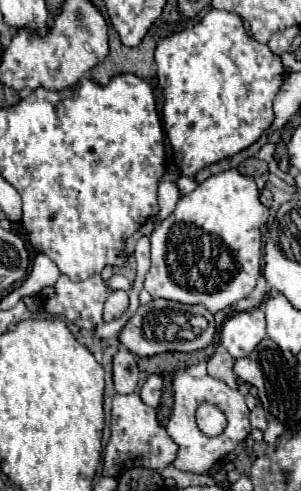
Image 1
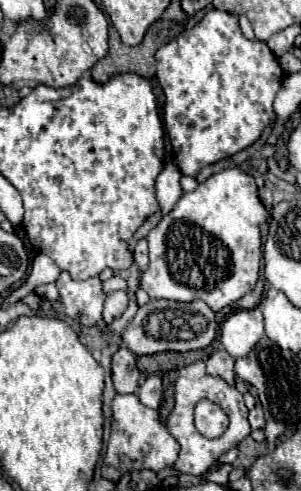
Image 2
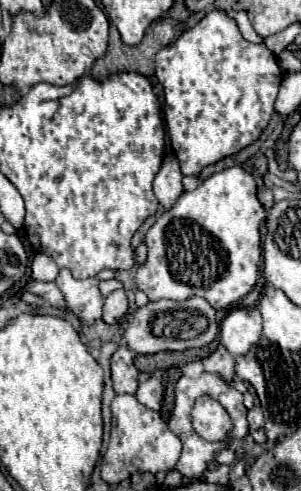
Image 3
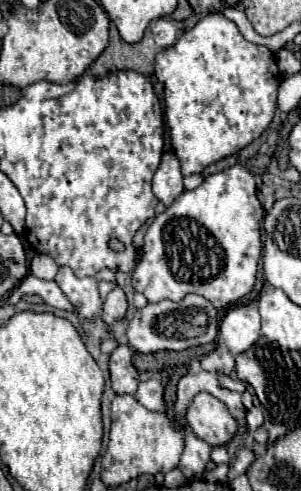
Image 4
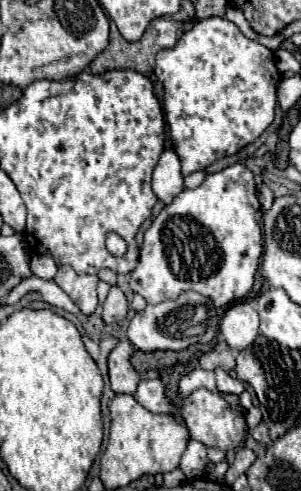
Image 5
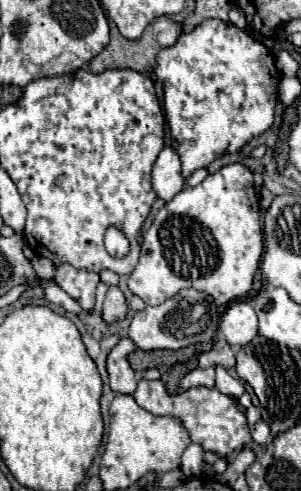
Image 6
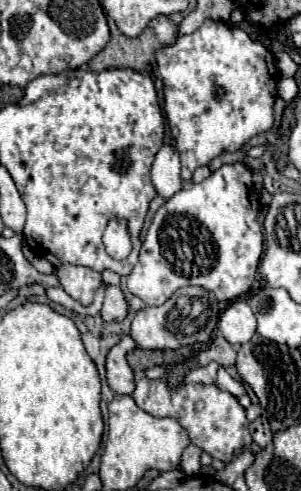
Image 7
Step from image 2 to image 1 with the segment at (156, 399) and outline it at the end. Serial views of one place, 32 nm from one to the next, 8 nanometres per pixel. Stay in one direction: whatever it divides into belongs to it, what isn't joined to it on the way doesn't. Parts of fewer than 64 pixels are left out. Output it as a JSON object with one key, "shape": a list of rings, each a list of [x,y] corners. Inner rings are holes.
{"shape":[[[158,374],[148,376],[148,380],[140,388],[140,396],[148,406],[156,408],[160,402],[160,396],[162,396],[162,376],[158,376]]]}

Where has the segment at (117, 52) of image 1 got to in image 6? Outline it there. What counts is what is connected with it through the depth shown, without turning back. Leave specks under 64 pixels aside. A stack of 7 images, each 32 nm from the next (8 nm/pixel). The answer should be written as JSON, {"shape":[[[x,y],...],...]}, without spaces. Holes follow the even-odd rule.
{"shape":[[[110,26],[110,44],[90,62],[90,70],[100,74],[112,68],[132,68],[142,74],[150,74],[156,66],[156,54],[160,44],[152,36],[152,26],[148,26],[140,40],[126,40],[120,36],[116,26]]]}

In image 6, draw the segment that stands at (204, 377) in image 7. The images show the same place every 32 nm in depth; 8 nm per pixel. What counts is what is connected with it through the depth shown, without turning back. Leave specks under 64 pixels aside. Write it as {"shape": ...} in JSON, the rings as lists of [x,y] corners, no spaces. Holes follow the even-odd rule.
{"shape":[[[195,368],[188,372],[182,380],[180,380],[180,388],[188,390],[194,386],[206,386],[206,388],[214,388],[214,368]]]}

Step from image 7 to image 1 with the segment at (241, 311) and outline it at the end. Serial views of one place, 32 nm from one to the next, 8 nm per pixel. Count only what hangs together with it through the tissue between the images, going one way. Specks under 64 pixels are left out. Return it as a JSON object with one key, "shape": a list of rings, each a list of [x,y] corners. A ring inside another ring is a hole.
{"shape":[[[260,308],[248,312],[236,312],[222,324],[220,342],[232,358],[248,356],[266,336],[264,312]]]}

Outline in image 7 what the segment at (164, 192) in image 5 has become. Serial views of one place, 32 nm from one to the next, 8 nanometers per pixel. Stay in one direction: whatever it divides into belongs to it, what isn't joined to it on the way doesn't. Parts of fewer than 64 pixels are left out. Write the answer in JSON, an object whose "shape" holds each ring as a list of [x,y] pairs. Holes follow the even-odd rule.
{"shape":[[[162,146],[156,154],[152,164],[152,184],[164,200],[172,198],[182,188],[184,182],[180,178],[180,156],[176,148]]]}

